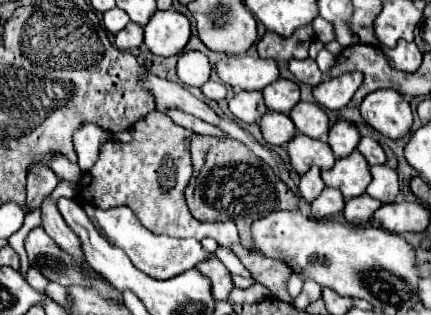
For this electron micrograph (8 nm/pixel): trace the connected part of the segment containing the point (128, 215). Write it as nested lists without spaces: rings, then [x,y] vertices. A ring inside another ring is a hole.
[[[86,204],[84,210],[86,210],[86,214],[90,216],[90,220],[94,222],[94,226],[96,226],[100,234],[104,238],[108,238],[110,244],[122,248],[138,270],[142,270],[144,274],[148,274],[148,276],[156,278],[156,280],[174,278],[174,276],[194,268],[198,262],[210,258],[210,254],[204,252],[204,248],[202,248],[202,244],[198,240],[178,240],[178,238],[170,238],[170,236],[156,236],[156,234],[152,234],[150,230],[146,230],[138,222],[134,212],[130,208],[126,208],[126,206],[102,210],[96,208],[96,206]]]

